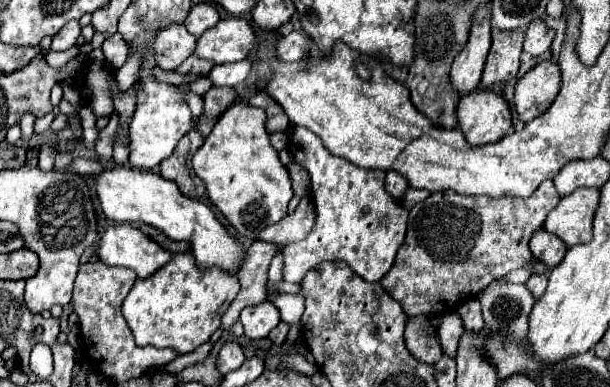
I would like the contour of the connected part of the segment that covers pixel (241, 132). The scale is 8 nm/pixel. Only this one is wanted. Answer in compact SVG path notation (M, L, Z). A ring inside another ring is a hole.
M238 100L236 104L232 104L226 110L224 116L220 116L214 130L210 132L210 136L206 138L202 148L198 148L198 152L192 158L192 168L194 168L196 176L204 180L206 190L208 190L208 198L212 200L212 204L226 216L226 220L238 230L240 236L252 238L252 240L266 226L270 226L286 216L288 202L292 198L288 170L284 168L284 164L278 158L278 152L274 150L274 146L268 140L264 120L266 120L266 114L260 108L254 108L254 106Z

